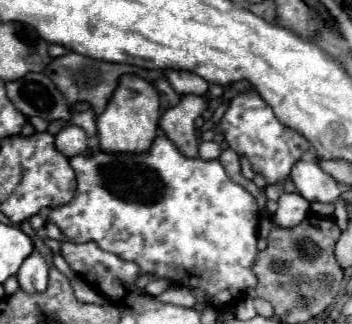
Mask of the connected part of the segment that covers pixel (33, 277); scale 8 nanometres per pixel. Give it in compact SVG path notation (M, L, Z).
M33 250L25 262L21 264L17 278L19 278L19 286L27 292L45 292L47 288L47 262L45 258Z

